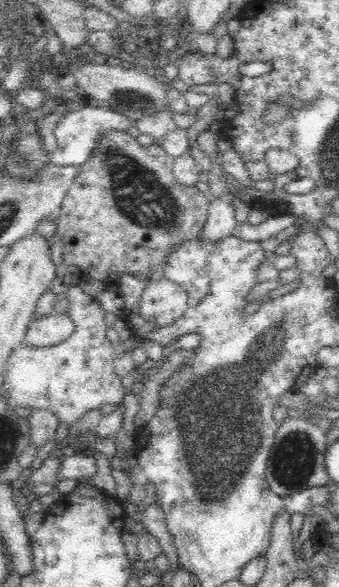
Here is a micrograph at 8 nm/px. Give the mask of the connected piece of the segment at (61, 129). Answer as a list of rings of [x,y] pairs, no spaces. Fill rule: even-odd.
[[[88,104],[82,110],[66,114],[64,118],[60,118],[60,122],[56,124],[56,130],[54,130],[58,148],[56,148],[56,152],[50,154],[52,166],[56,166],[56,168],[82,168],[92,158],[92,148],[96,146],[96,142],[100,140],[100,136],[106,130],[126,132],[130,128],[130,124],[134,124],[134,122],[128,116],[122,116],[112,110],[104,110],[104,108],[94,108]]]

